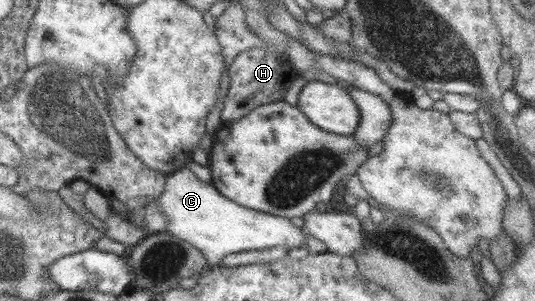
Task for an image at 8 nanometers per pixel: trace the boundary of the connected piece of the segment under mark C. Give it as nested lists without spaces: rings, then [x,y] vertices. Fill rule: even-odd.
[[[190,168],[179,169],[168,177],[164,193],[154,199],[163,207],[163,219],[171,223],[168,232],[200,249],[208,260],[208,268],[220,265],[224,257],[232,253],[264,250],[277,245],[286,245],[288,250],[305,246],[302,227],[294,226],[282,216],[262,213],[228,199],[213,182],[202,181]]]

